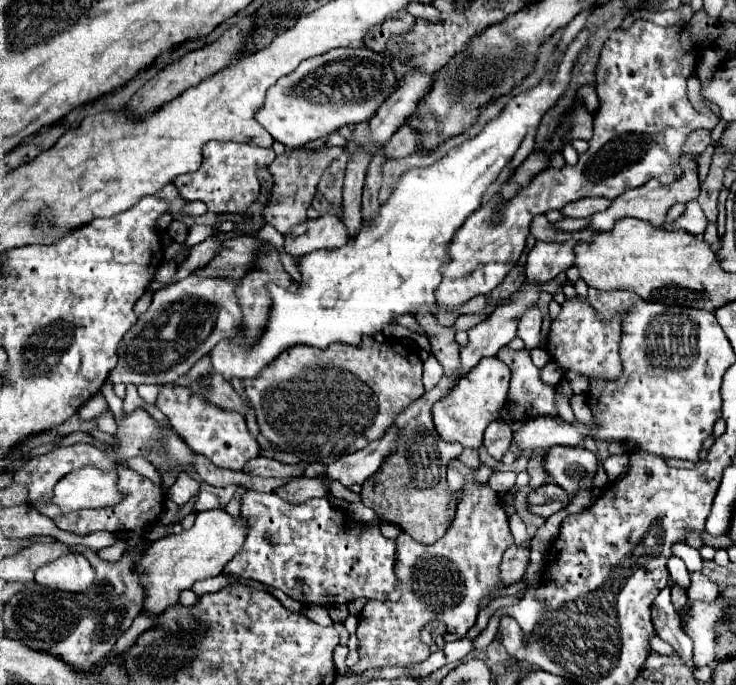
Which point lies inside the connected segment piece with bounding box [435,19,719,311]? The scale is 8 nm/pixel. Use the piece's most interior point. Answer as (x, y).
(644, 118)

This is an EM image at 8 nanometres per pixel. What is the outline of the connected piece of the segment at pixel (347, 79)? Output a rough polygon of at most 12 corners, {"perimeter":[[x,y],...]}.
{"perimeter":[[331,49],[255,119],[289,149],[369,121],[397,87],[371,49]]}

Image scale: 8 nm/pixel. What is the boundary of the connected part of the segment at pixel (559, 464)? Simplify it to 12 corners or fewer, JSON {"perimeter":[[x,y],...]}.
{"perimeter":[[553,447],[545,471],[569,495],[593,487],[597,457]]}

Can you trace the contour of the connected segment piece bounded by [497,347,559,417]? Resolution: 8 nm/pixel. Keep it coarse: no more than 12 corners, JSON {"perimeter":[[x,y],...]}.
{"perimeter":[[499,349],[511,369],[509,403],[525,417],[559,417],[555,387],[527,351]]}

